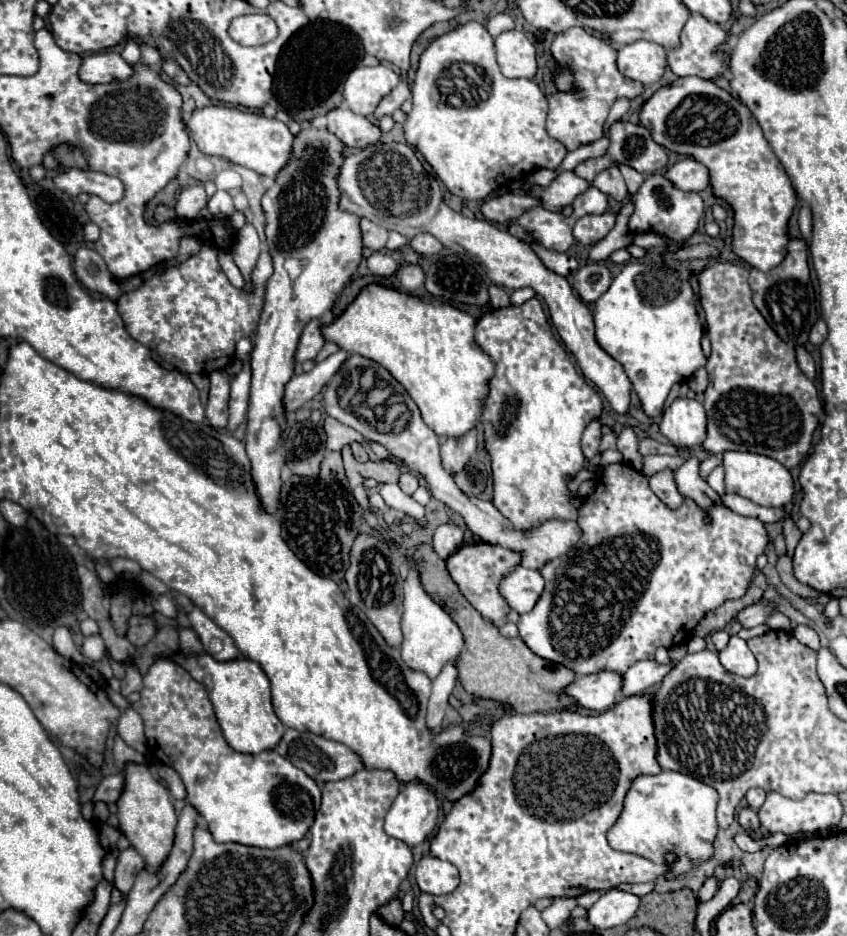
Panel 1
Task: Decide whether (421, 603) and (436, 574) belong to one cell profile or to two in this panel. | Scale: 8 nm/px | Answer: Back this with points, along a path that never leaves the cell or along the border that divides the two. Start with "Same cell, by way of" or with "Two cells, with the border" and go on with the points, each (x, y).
Two cells, with the border (411, 567), (415, 568), (418, 572), (424, 591), (450, 615), (462, 632), (464, 638), (463, 651), (454, 661)

